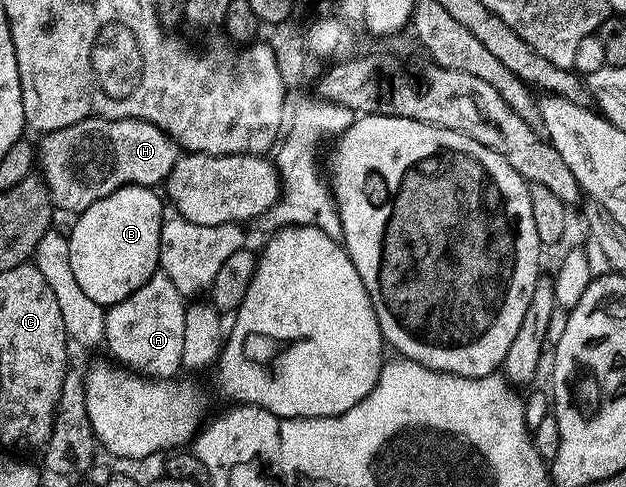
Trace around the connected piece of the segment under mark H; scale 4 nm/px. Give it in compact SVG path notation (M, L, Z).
M87 118L70 126L70 132L68 126L61 130L49 130L41 137L44 139L38 142L38 170L48 185L52 200L58 200L61 211L79 212L90 208L90 204L86 204L84 192L80 192L80 188L72 180L68 180L68 138L72 146L74 138L82 138L86 136L86 132L110 138L116 152L116 180L120 180L122 185L124 180L134 180L134 186L153 188L159 187L159 182L160 185L167 183L170 172L182 153L174 139L162 128L137 118Z

